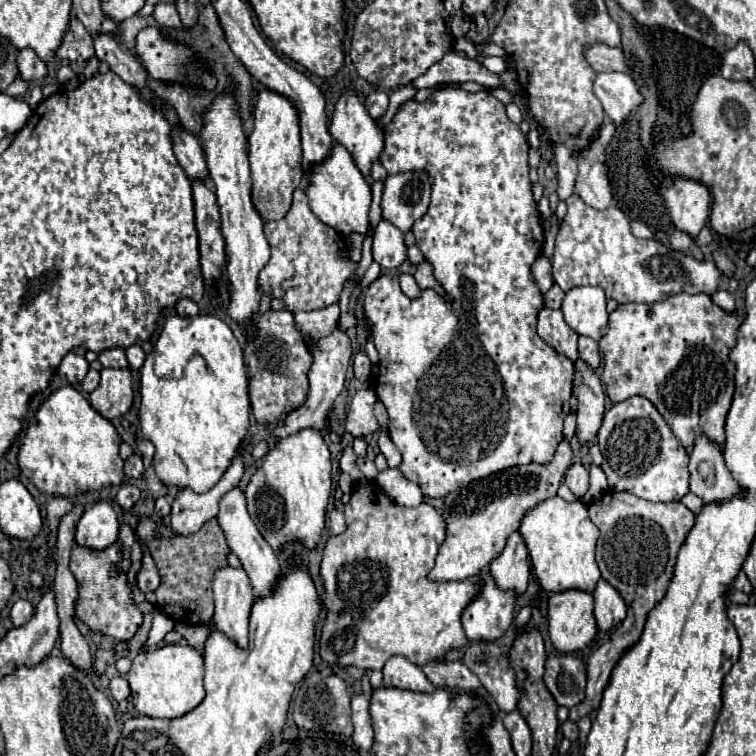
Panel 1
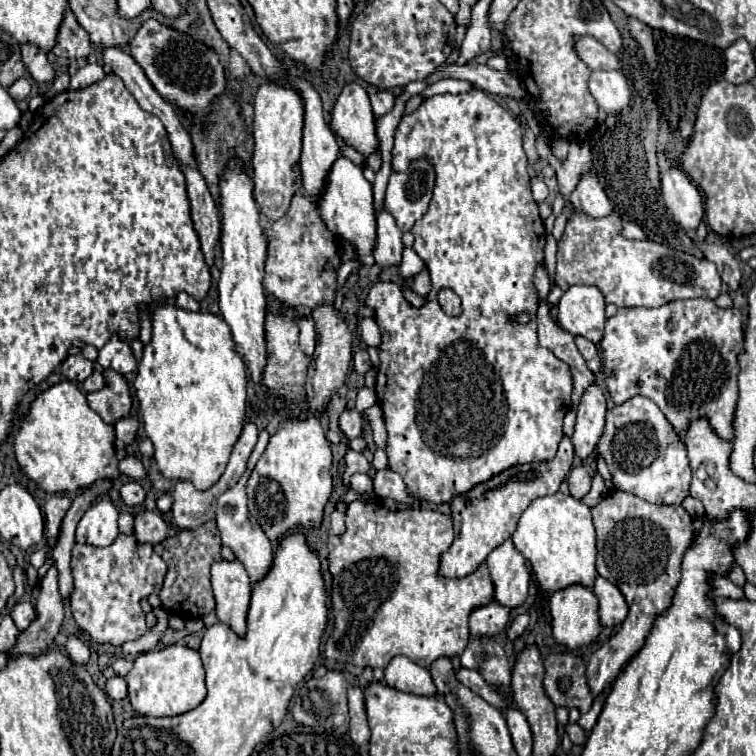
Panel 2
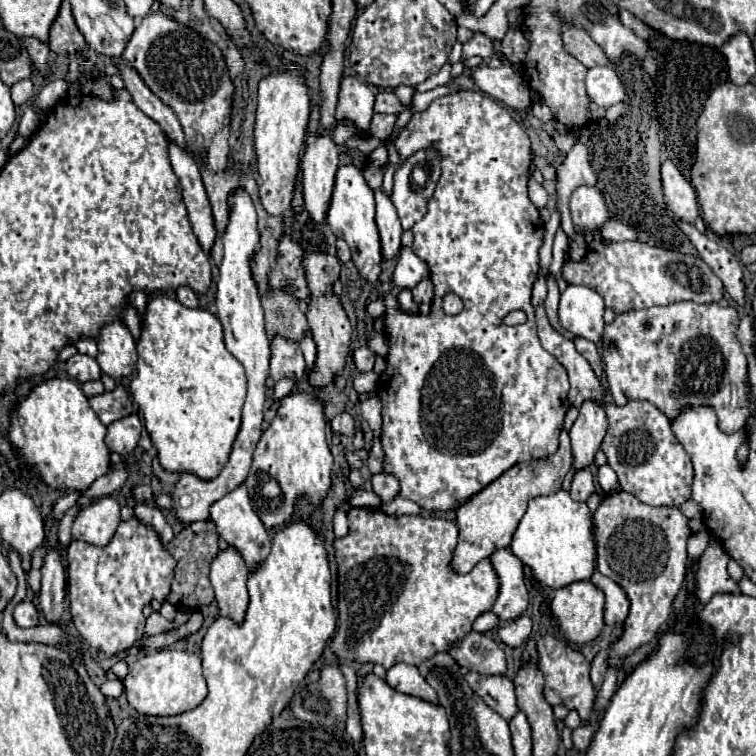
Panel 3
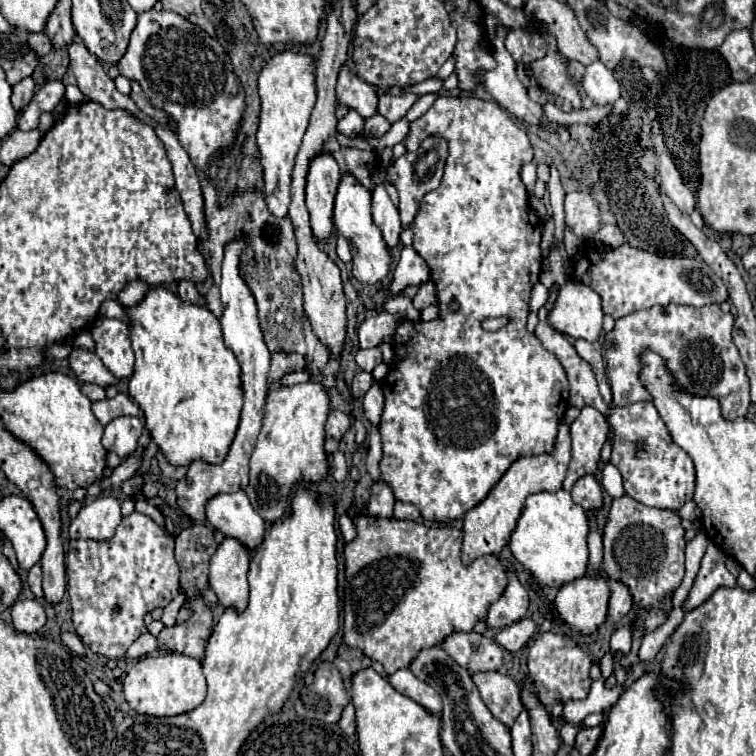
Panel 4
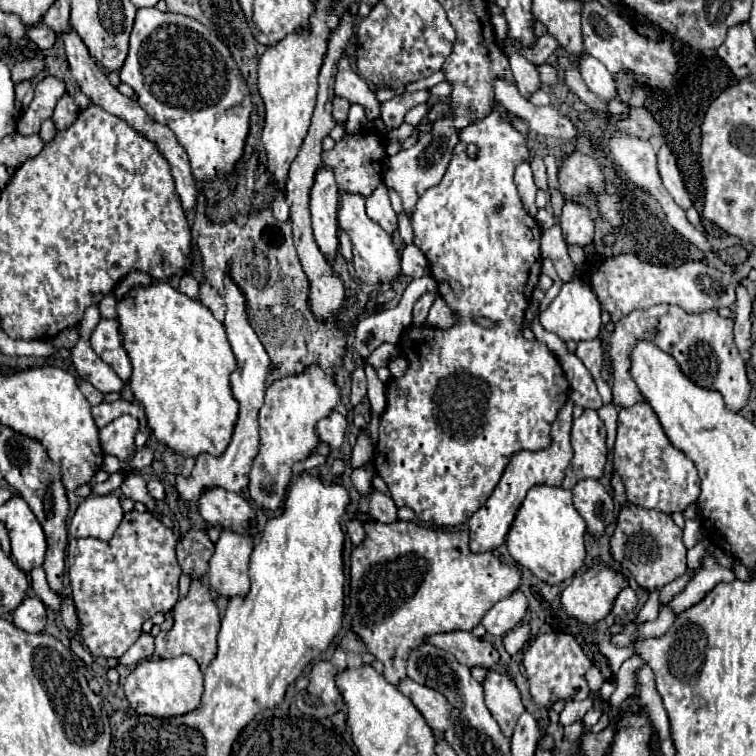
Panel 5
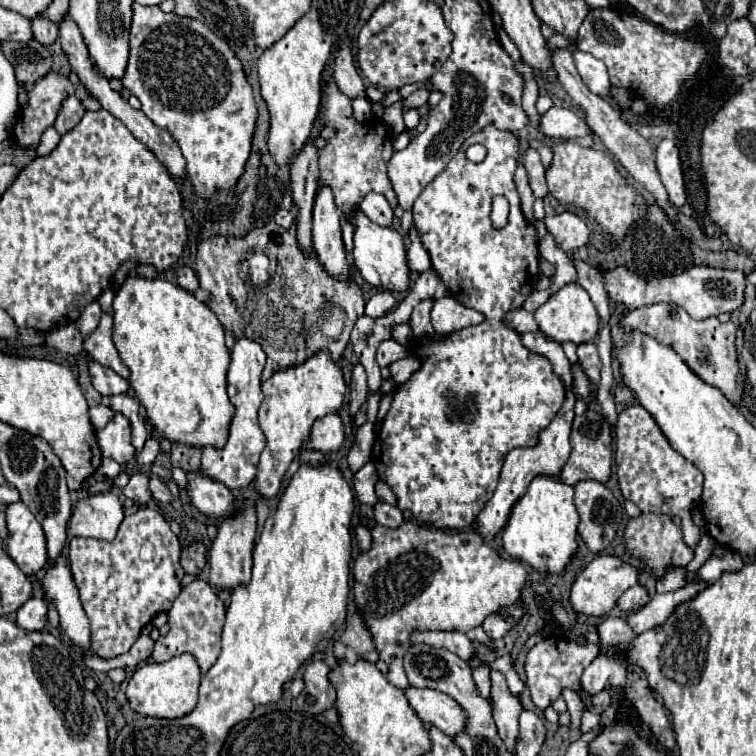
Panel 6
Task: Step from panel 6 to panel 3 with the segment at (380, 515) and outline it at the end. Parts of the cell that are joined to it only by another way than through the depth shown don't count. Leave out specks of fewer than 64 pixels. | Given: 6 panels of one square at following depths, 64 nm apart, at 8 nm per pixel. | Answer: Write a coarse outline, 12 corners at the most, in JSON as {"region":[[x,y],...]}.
{"region":[[380,472],[372,478],[374,492],[390,502],[400,492],[396,476]]}

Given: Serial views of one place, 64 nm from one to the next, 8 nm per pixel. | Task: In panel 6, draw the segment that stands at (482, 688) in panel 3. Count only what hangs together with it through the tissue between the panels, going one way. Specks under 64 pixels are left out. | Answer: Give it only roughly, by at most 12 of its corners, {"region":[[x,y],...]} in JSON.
{"region":[[492,670],[490,706],[498,736],[512,752],[520,700],[502,672]]}

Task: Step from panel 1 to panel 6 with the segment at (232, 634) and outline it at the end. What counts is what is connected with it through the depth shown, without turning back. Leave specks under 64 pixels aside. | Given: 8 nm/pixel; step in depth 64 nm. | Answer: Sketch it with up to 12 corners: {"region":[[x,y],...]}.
{"region":[[256,512],[224,518],[210,548],[210,584],[250,582]]}

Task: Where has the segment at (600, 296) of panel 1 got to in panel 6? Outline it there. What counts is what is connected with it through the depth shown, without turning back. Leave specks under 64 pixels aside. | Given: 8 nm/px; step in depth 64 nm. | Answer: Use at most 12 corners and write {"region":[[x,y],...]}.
{"region":[[576,282],[534,312],[560,344],[590,342],[600,316]]}

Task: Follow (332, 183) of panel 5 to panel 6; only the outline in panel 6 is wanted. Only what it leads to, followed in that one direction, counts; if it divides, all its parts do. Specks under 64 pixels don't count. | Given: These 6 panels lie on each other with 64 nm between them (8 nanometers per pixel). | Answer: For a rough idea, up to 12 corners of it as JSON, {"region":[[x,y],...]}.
{"region":[[320,186],[312,210],[318,262],[338,280],[352,266],[342,244],[330,186]]}

